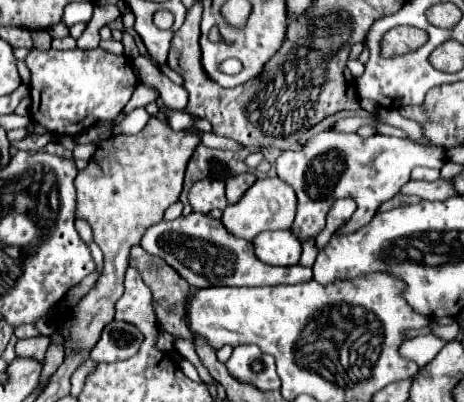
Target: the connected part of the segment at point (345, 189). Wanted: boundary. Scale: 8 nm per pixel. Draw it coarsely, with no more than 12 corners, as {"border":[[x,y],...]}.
{"border":[[333,128],[275,160],[295,190],[299,240],[339,198],[361,228],[445,148]]}

